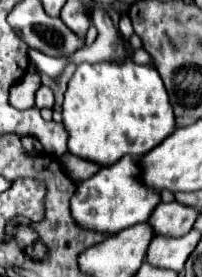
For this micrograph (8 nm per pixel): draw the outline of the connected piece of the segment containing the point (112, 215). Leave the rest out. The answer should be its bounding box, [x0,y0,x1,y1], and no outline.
[71,156,161,234]

